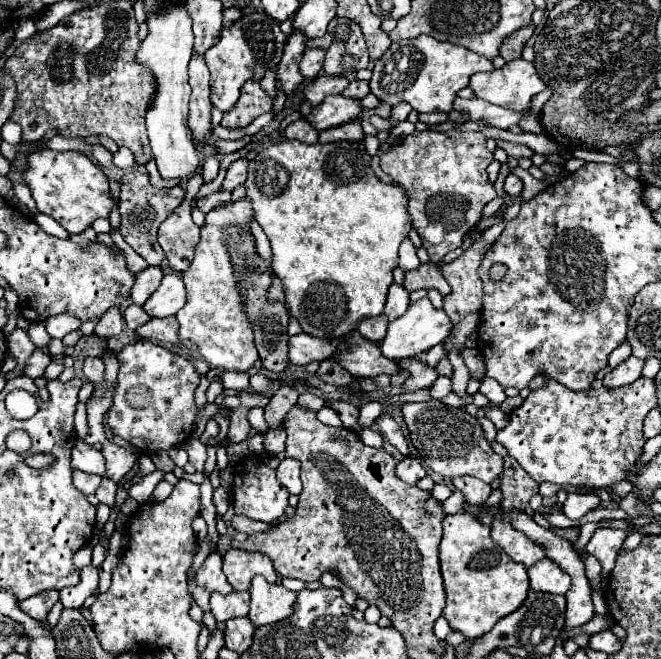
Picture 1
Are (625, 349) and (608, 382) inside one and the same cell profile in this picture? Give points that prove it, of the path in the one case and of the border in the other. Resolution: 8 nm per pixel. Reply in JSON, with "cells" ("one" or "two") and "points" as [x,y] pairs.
{"cells":"two","points":[[613,369],[619,366],[619,364],[625,362],[625,360],[627,360],[627,358],[630,358],[632,355]]}

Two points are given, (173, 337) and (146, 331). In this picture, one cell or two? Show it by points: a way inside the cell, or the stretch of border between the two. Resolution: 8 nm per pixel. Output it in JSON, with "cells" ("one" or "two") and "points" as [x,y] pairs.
{"cells":"one","points":[[159,327]]}

